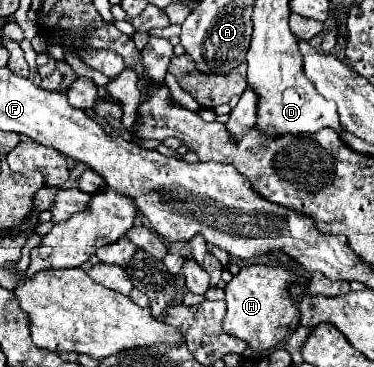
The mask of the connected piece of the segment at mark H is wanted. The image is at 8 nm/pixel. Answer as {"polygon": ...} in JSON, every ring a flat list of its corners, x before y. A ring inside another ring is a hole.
{"polygon":[[245,265,225,287,227,315,223,319,223,331,243,339,253,351,269,351,279,345,295,323,299,323,297,301,289,293,289,285,305,285,293,271,279,265]]}

